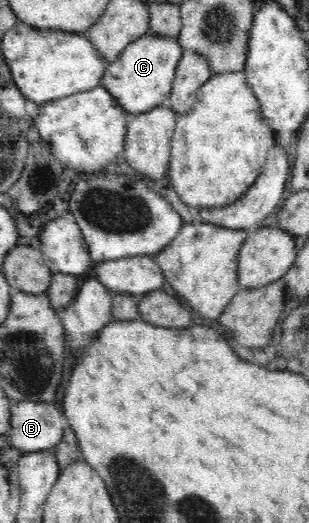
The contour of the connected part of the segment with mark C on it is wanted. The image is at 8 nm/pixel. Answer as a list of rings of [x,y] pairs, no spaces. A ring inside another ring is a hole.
[[[154,33],[141,36],[124,48],[115,61],[106,65],[101,85],[127,115],[139,115],[162,105],[168,107],[176,68],[183,52],[178,37],[162,37]]]

